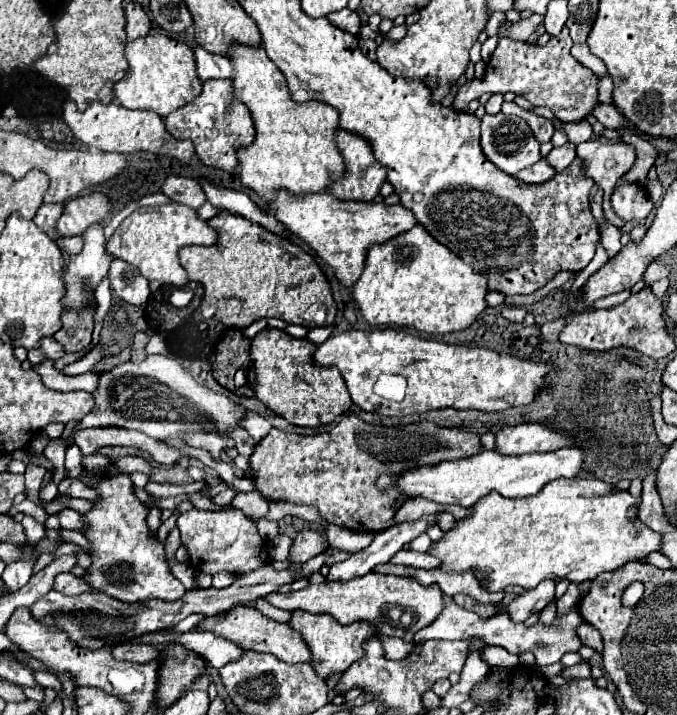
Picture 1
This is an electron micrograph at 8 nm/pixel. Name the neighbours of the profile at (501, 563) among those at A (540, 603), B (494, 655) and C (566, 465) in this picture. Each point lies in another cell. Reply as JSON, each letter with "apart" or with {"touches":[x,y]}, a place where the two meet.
{"A":{"touches":[539,583]},"B":"apart","C":{"touches":[526,495]}}

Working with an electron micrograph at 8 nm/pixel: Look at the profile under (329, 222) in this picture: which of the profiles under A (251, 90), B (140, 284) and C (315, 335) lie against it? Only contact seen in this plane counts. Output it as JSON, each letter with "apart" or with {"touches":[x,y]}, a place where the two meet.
{"A":{"touches":[295,194]},"B":"apart","C":"apart"}

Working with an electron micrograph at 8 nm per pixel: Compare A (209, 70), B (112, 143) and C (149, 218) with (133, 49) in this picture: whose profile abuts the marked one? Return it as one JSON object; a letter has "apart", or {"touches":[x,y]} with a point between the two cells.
{"A":{"touches":[196,67]},"B":{"touches":[139,110]},"C":"apart"}

